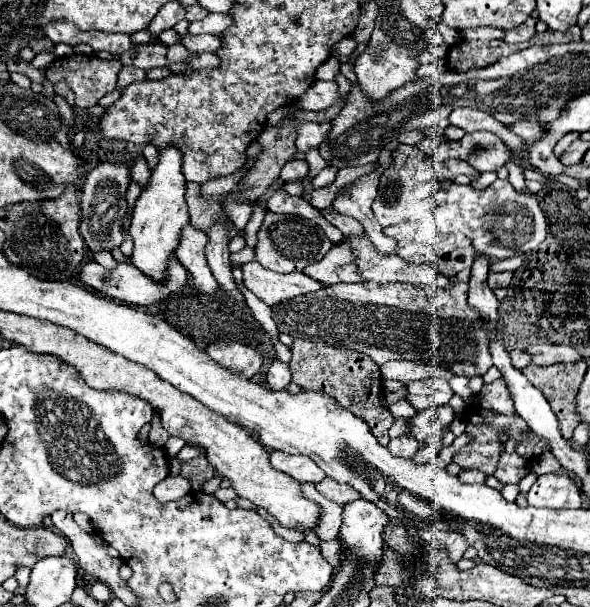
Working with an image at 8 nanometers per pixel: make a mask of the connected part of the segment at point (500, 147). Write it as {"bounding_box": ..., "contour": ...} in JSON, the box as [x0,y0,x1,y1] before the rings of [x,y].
{"bounding_box":[436,131,512,173],"contour":[[[476,131],[476,133],[464,135],[460,141],[438,145],[436,161],[440,163],[450,157],[466,161],[476,171],[486,173],[486,171],[498,171],[500,167],[504,167],[510,161],[512,153],[508,145],[494,133]]]}

